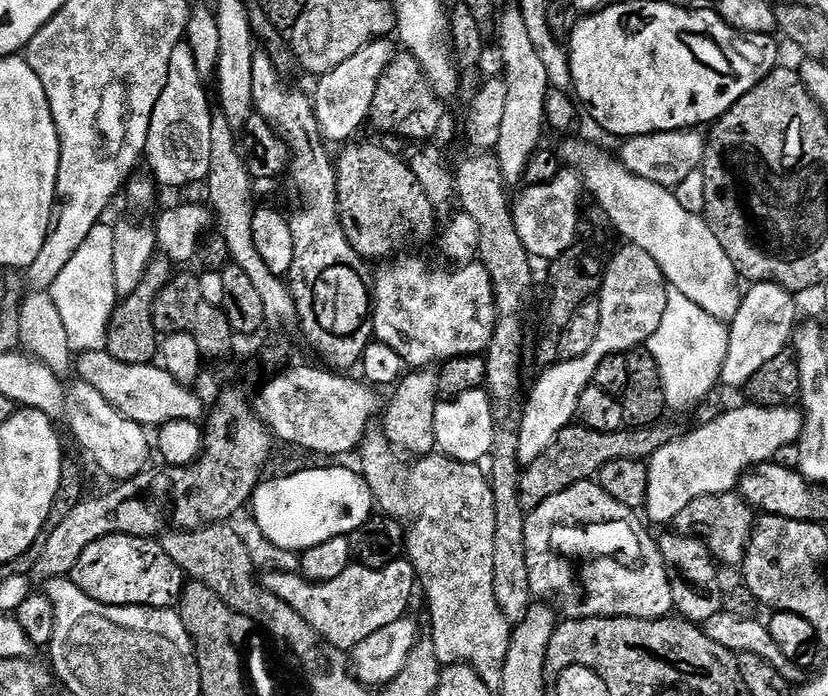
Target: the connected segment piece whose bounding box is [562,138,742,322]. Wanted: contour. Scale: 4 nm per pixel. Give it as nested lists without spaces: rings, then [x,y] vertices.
[[[568,138],[563,143],[563,159],[567,163],[569,160],[572,163],[569,165],[580,173],[587,195],[592,196],[591,199],[598,206],[602,206],[602,210],[606,210],[613,229],[617,233],[620,231],[628,239],[625,241],[629,245],[646,250],[646,254],[650,254],[650,258],[658,262],[664,279],[673,291],[686,295],[690,302],[701,306],[702,310],[706,310],[712,317],[725,322],[731,321],[736,316],[742,299],[742,290],[738,288],[740,275],[726,250],[723,250],[721,242],[714,237],[708,221],[686,210],[673,189],[638,178],[615,155],[607,156],[602,149],[583,144],[580,138]]]

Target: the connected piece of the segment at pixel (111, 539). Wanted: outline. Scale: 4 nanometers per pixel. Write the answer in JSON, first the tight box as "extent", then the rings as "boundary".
{"extent":[70,536,186,609],"boundary":[[[107,536],[82,550],[82,558],[74,566],[70,579],[90,598],[114,606],[175,609],[184,592],[186,575],[163,549],[160,542],[146,536]]]}

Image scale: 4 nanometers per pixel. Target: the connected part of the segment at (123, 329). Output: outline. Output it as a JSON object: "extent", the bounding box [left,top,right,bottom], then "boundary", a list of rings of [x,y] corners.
{"extent":[106,254,173,365],"boundary":[[[158,254],[153,257],[134,293],[118,302],[110,321],[106,349],[116,361],[124,362],[126,365],[146,365],[157,359],[160,352],[160,336],[153,324],[154,302],[172,280],[173,275],[172,261]]]}

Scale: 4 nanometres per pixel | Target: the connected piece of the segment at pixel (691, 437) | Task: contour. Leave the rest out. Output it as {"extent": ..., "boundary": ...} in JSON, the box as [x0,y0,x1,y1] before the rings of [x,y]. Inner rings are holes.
{"extent":[644,406,804,525],"boundary":[[[747,406],[748,408],[732,408],[729,412],[721,414],[717,420],[688,432],[685,436],[677,435],[666,446],[662,446],[647,461],[650,474],[650,486],[646,490],[646,502],[644,508],[648,512],[647,519],[656,524],[671,525],[694,498],[713,496],[723,492],[731,492],[739,485],[740,475],[747,468],[755,464],[767,464],[772,456],[782,446],[790,446],[797,443],[800,431],[804,428],[804,414],[799,407],[785,406],[782,408],[761,408],[759,406]]]}

